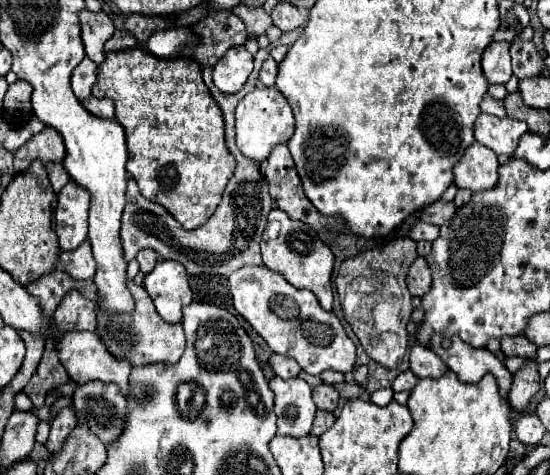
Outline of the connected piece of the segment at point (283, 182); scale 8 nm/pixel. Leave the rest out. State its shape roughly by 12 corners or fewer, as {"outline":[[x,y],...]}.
{"outline":[[286,145],[274,147],[264,177],[290,219],[344,231],[306,199]]}

